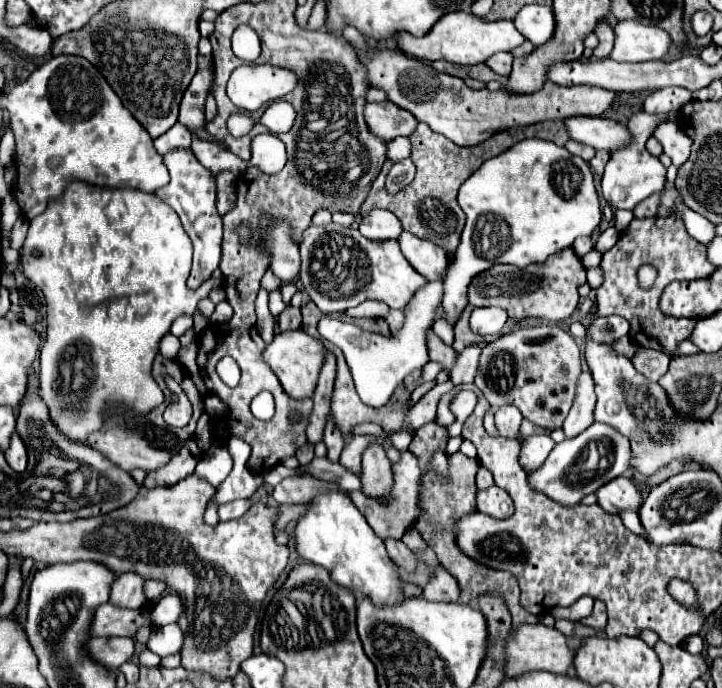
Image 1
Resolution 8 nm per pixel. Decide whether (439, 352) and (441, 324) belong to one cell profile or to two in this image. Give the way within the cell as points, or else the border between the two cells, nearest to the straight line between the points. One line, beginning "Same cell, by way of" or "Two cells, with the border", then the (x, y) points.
Two cells, with the border (432, 330), (435, 333), (435, 335), (437, 335), (437, 338), (441, 339), (441, 341), (443, 341), (445, 345), (452, 346)

